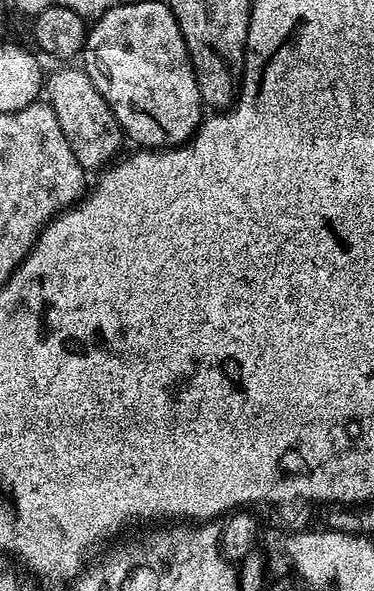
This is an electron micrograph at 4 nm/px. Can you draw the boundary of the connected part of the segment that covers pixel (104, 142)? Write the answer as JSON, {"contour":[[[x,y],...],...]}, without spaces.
{"contour":[[[62,68],[54,73],[51,71],[45,79],[45,91],[46,100],[54,108],[62,134],[81,167],[96,170],[111,163],[119,155],[118,150],[124,144],[123,131],[106,100],[82,68]]]}

